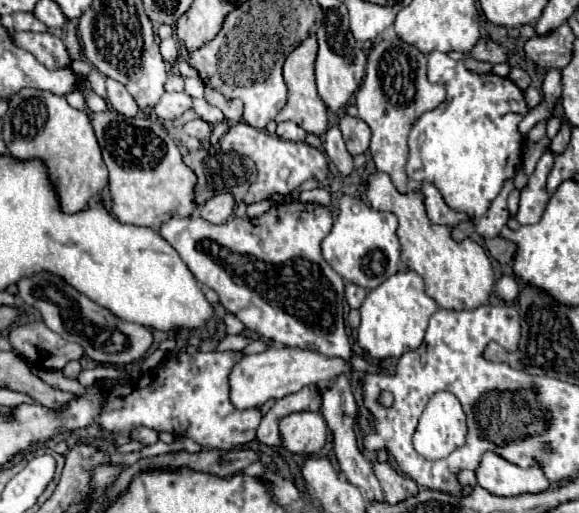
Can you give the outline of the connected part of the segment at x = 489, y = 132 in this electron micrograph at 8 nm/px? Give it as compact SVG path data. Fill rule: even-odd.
M442 52L428 54L428 80L442 84L448 92L448 98L436 110L426 112L412 128L408 138L410 156L406 164L406 174L410 182L434 184L444 196L444 202L452 210L464 212L470 216L474 214L480 218L486 214L490 202L502 190L504 180L516 174L516 166L522 158L524 140L518 132L518 122L524 118L524 114L528 114L524 94L512 80L496 76L492 72L474 74L464 66L462 60L452 60L448 54L442 54Z

